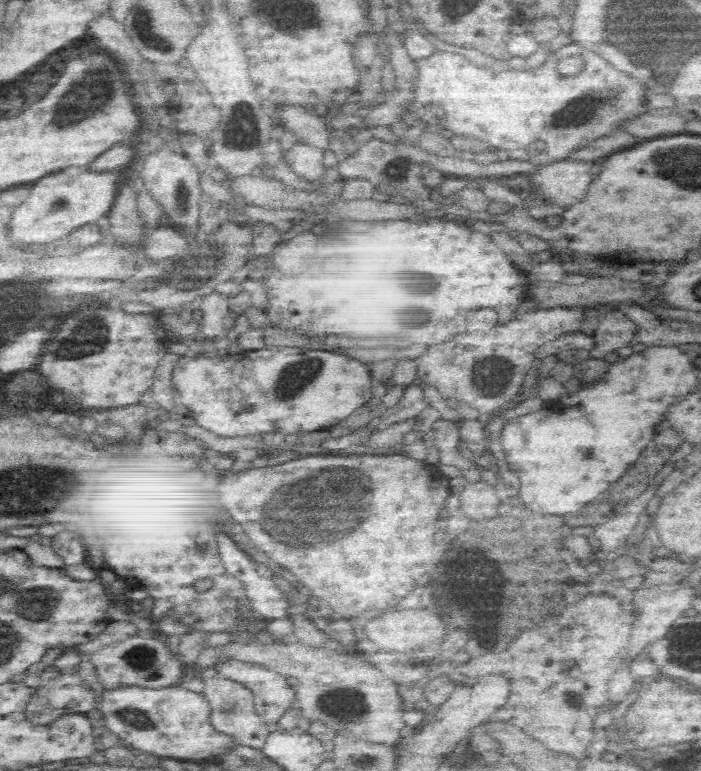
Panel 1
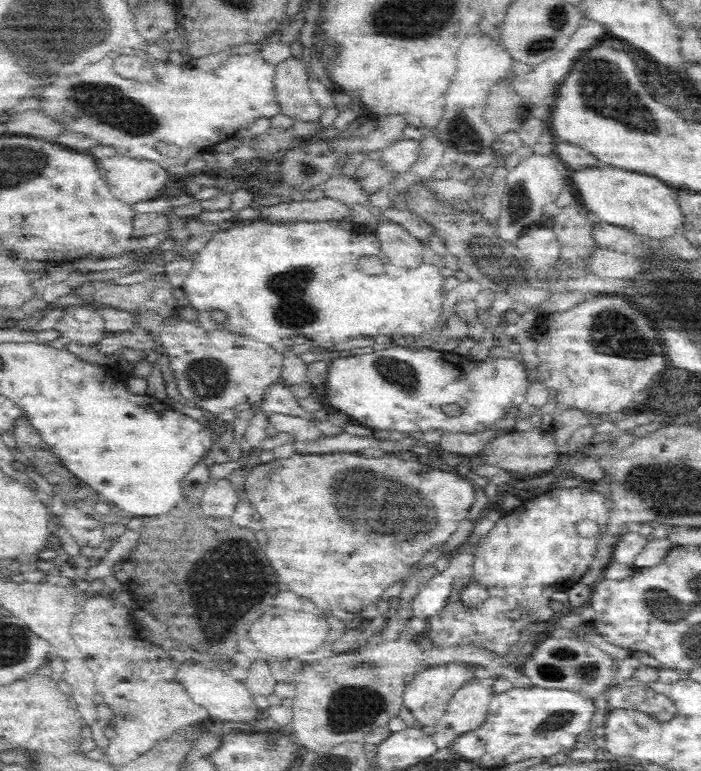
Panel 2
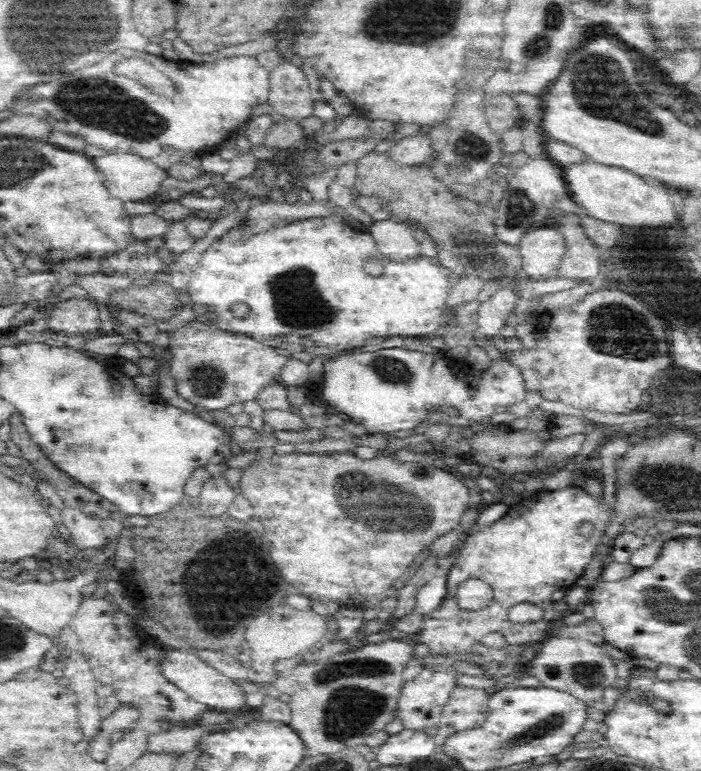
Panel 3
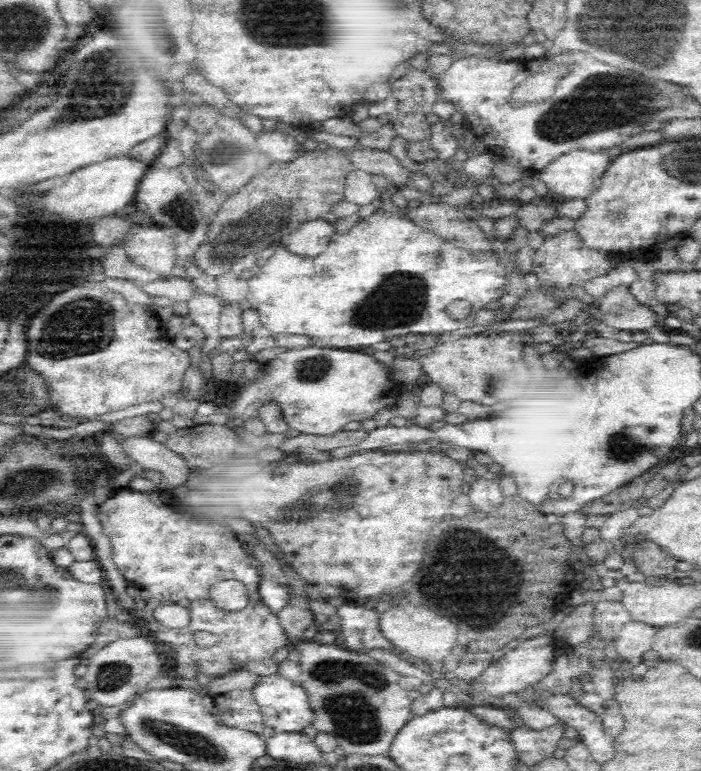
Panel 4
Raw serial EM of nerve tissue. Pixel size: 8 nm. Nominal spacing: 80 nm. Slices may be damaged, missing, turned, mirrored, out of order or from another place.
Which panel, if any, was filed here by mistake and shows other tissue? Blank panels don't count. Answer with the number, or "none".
none

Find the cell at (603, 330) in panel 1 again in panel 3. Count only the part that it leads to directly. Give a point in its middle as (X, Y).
(79, 317)

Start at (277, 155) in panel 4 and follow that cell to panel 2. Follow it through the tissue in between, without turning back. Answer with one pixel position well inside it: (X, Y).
(397, 158)

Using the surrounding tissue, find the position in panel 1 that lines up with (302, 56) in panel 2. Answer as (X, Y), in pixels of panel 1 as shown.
(398, 56)

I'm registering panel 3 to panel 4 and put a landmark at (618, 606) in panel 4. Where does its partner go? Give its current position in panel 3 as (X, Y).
(82, 606)

